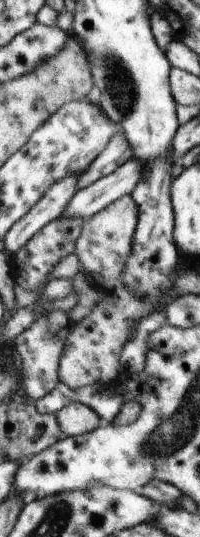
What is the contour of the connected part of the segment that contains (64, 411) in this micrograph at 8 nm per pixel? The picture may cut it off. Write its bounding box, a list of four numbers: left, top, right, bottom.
[56,403,101,437]

